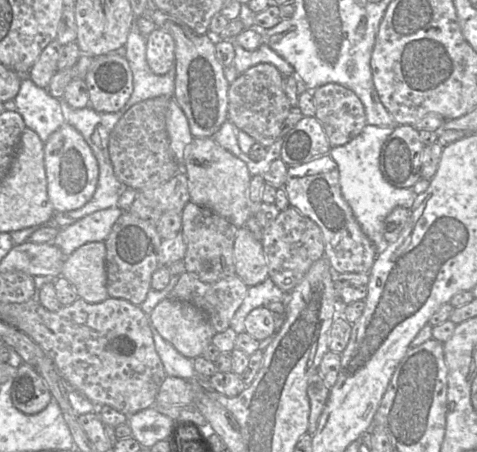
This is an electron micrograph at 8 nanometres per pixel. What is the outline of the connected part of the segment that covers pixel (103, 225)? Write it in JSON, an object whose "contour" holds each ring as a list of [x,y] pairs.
{"contour":[[[118,207],[93,212],[69,226],[60,228],[52,243],[67,257],[86,243],[104,242],[122,212]]]}

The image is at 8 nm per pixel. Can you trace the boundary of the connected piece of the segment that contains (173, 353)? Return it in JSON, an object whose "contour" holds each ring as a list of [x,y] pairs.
{"contour":[[[150,322],[156,352],[163,364],[165,374],[171,377],[179,377],[192,380],[195,375],[193,363],[181,355],[170,343],[164,340]]]}

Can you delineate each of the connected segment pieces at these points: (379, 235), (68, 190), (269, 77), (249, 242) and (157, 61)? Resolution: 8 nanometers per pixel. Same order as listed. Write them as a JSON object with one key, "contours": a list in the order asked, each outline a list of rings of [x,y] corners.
{"contours":[[[[367,124],[362,132],[345,145],[332,147],[330,157],[339,170],[339,183],[343,198],[348,203],[362,231],[374,244],[377,254],[387,247],[383,235],[383,223],[396,207],[410,209],[417,197],[412,188],[396,188],[384,179],[380,170],[380,153],[386,139],[392,134],[392,126]]],[[[64,123],[44,143],[44,164],[47,194],[54,212],[76,210],[93,196],[98,182],[97,160],[83,136],[71,125]]],[[[266,63],[255,65],[239,74],[229,85],[228,119],[236,128],[266,148],[280,136],[281,126],[291,108],[283,86],[283,75],[273,65]]],[[[245,226],[237,229],[234,241],[235,274],[248,286],[268,278],[268,266],[261,241]]],[[[155,28],[146,37],[146,60],[156,75],[165,75],[175,63],[175,41],[166,31]]]]}

